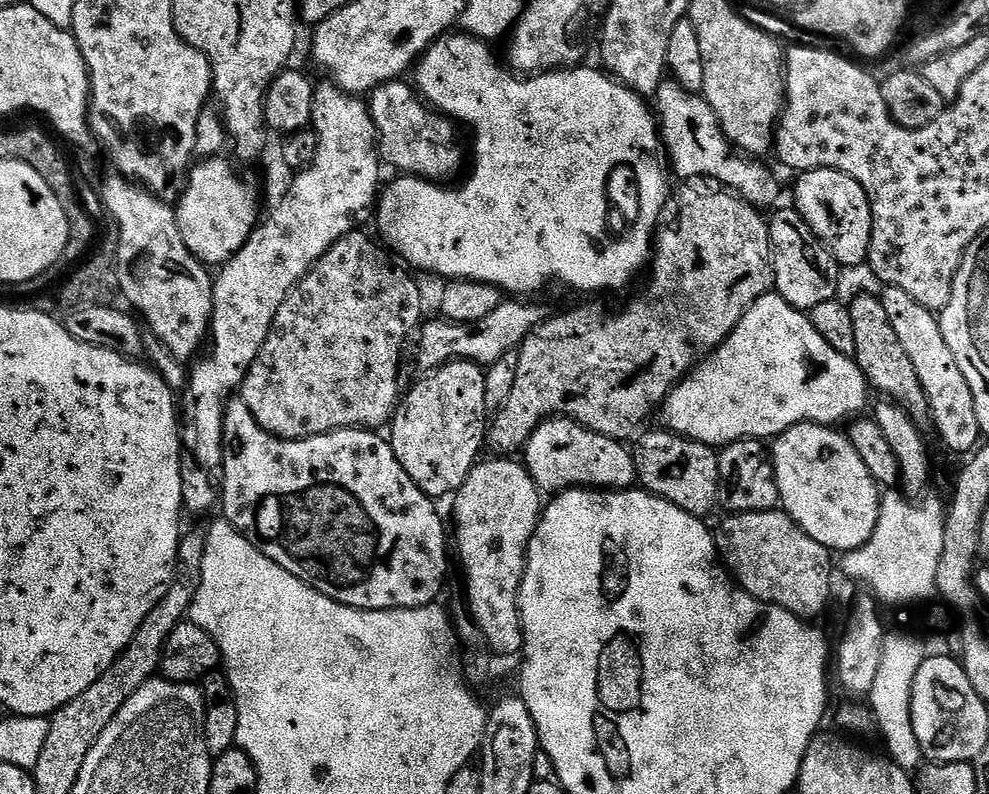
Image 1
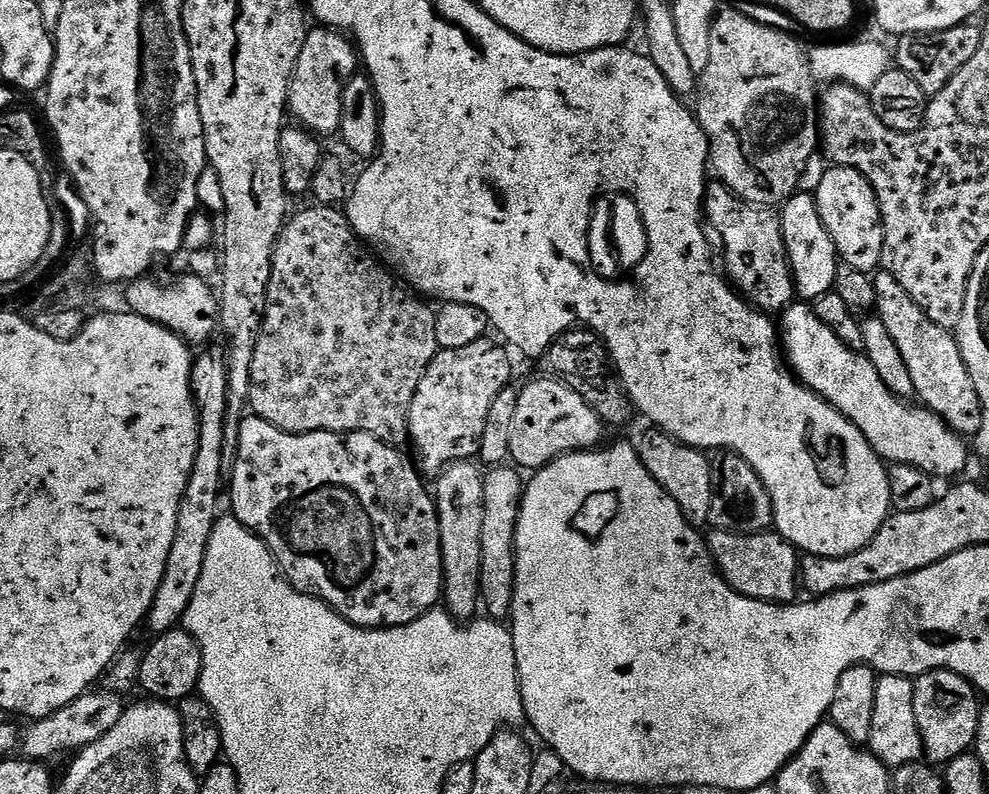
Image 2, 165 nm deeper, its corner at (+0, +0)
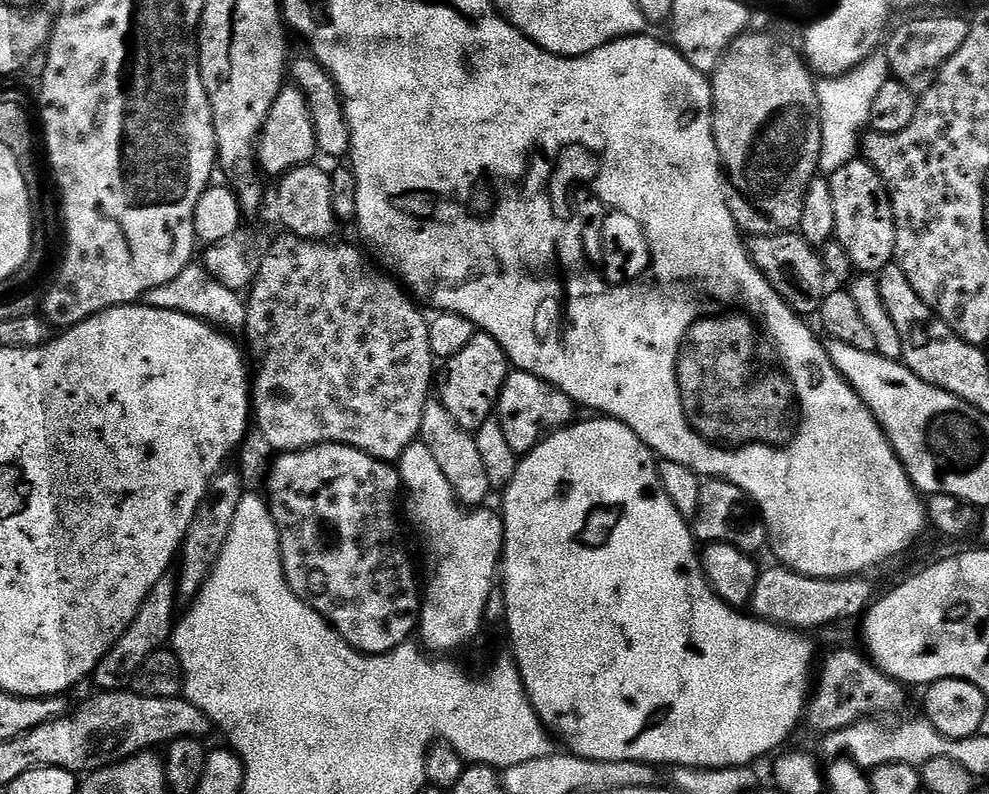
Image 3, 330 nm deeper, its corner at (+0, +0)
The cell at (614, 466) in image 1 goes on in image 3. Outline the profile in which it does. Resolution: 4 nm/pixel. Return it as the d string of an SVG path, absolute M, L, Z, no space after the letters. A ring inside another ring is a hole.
M512 370L500 391L500 401L496 403L494 416L502 426L502 434L506 434L506 442L510 442L510 450L523 454L536 447L545 436L556 429L573 423L572 411L572 400L562 394L562 390L534 374Z

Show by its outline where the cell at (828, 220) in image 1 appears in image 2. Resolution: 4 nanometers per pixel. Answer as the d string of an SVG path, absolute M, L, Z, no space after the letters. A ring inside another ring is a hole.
M829 167L824 173L822 182L816 188L815 193L818 214L822 214L822 222L830 234L830 238L836 247L837 257L843 263L849 264L854 270L872 274L880 268L882 258L882 246L884 245L884 223L880 217L880 207L876 192L870 186L870 182L857 168Z

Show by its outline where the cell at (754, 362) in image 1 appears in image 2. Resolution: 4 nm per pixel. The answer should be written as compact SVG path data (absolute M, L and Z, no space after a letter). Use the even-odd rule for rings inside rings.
M811 303L789 304L782 313L782 319L784 321L779 321L778 328L782 333L782 352L789 369L795 373L800 383L817 392L823 400L835 406L846 419L854 422L854 426L862 430L866 442L870 442L870 446L881 460L889 465L905 464L921 468L933 478L956 476L967 466L968 452L970 456L969 441L946 422L942 422L942 418L938 418L938 414L934 414L930 409L905 402L901 397L893 394L886 386L886 382L878 378L878 370L874 370L874 366L863 352L850 350L842 342L838 342L838 338L829 328L822 326L822 322L818 322Z

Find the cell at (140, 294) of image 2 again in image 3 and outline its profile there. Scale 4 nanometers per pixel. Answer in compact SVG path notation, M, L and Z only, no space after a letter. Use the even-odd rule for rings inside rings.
M200 262L188 264L186 270L182 270L178 278L170 278L166 286L154 286L154 290L144 295L142 303L147 308L174 310L178 314L204 320L225 334L243 333L248 327L248 305L245 297L237 289L222 286L222 282L210 278L210 274Z

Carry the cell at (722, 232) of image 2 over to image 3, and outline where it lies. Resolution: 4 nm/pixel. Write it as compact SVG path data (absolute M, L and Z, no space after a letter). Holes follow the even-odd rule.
M790 231L779 232L773 236L752 236L747 241L747 246L756 267L767 276L776 293L798 315L812 318L819 313L826 295L826 271L821 253L813 245L807 244L795 231Z

